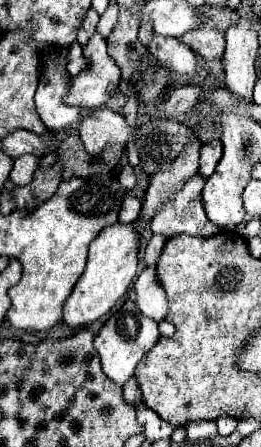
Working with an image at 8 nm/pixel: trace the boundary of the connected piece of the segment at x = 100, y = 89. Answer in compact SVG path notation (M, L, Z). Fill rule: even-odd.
M99 32L91 36L87 46L83 46L83 56L87 60L87 68L71 78L71 88L65 102L95 110L115 94L121 70L109 56L107 42Z

